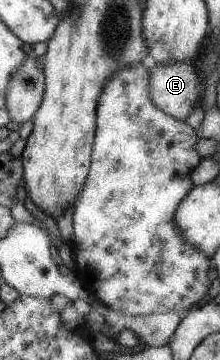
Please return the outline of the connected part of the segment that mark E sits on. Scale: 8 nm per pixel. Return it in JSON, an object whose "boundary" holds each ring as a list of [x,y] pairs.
{"boundary":[[[148,62],[150,95],[152,102],[165,115],[186,121],[197,104],[199,77],[187,63],[170,63],[164,66]]]}

